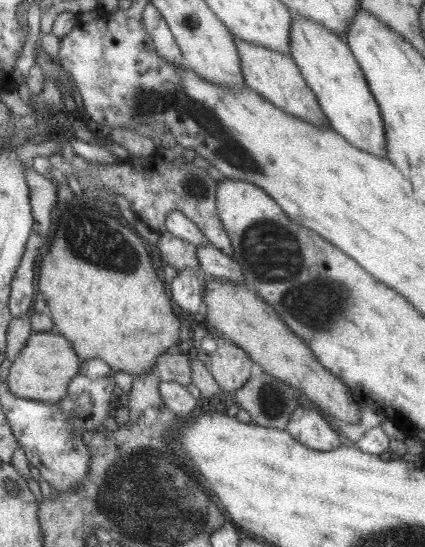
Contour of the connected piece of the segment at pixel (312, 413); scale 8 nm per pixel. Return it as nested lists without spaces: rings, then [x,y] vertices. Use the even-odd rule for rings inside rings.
[[[299,405],[289,415],[285,430],[304,447],[314,451],[332,451],[344,445],[337,433],[316,410]]]

